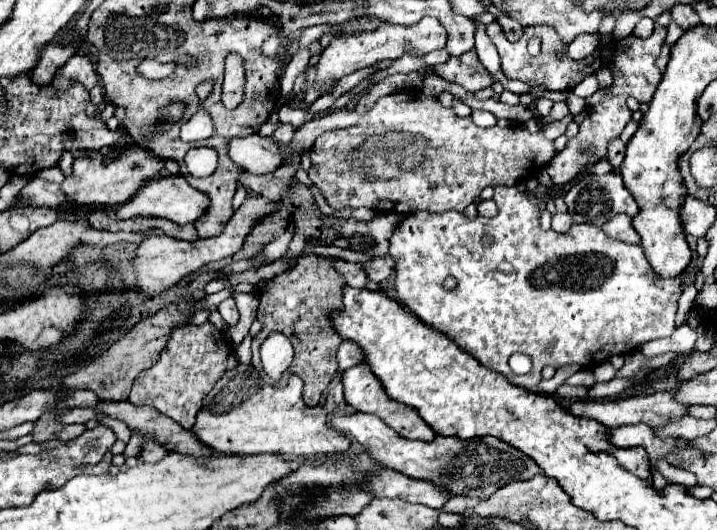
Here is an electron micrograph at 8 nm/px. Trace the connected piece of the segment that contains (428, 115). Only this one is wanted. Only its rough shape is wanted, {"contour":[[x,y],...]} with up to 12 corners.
{"contour":[[420,89],[310,149],[334,211],[464,211],[554,141]]}

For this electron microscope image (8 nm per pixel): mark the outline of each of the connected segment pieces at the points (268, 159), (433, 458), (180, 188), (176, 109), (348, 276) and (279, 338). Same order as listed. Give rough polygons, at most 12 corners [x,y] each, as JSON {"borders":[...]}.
{"borders":[[[232,137],[230,159],[248,173],[270,173],[284,163],[270,137]],[[368,413],[334,415],[382,465],[488,499],[544,475],[496,439],[410,441]],[[182,175],[150,179],[118,219],[160,217],[182,225],[200,219],[206,193]],[[172,103],[162,111],[164,121],[178,121],[182,103]],[[338,259],[332,269],[352,287],[364,287],[366,277],[360,263]],[[270,333],[260,347],[264,371],[280,381],[292,363],[290,341]]]}

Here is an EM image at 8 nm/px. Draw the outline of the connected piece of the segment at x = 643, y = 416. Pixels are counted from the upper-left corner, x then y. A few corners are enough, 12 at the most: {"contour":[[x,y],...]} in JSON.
{"contour":[[660,391],[620,401],[574,401],[566,411],[608,429],[662,425],[686,407]]}

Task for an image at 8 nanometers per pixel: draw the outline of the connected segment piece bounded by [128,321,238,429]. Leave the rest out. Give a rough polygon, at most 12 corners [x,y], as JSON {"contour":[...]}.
{"contour":[[210,321],[178,327],[128,401],[190,429],[238,359]]}

